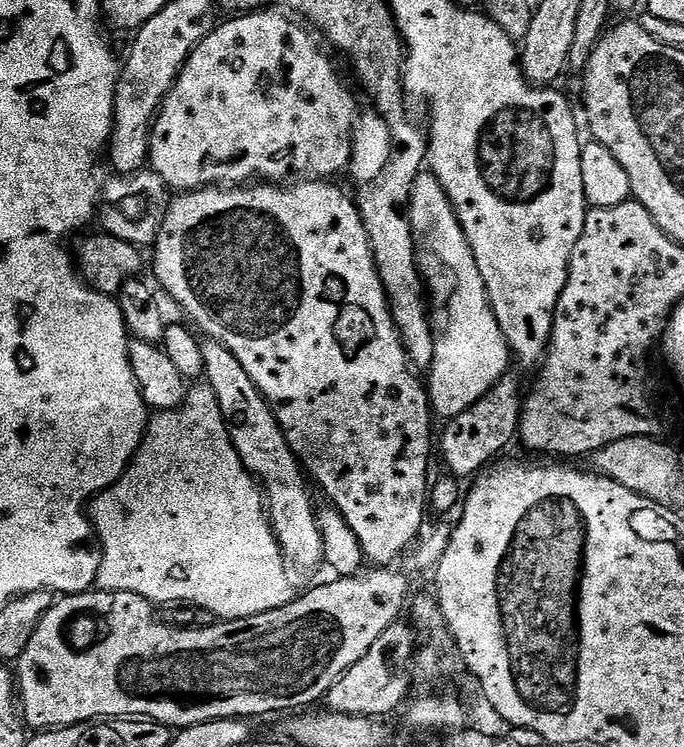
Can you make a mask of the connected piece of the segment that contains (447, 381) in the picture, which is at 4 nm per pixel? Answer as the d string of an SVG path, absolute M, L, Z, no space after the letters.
M421 171L420 177L412 187L412 199L410 201L410 219L412 230L417 237L448 267L452 280L456 283L456 289L448 300L448 321L444 324L444 333L439 333L432 359L432 367L426 376L426 387L428 395L433 401L440 404L448 404L448 420L458 418L474 402L478 402L491 388L499 382L509 371L508 340L502 334L502 326L498 326L498 318L494 318L494 310L490 306L490 298L486 294L486 286L482 282L482 274L478 274L478 262L474 262L474 250L470 250L470 242L462 230L462 226L456 217L456 211L452 209L450 198L446 190L438 182L438 178L431 171Z

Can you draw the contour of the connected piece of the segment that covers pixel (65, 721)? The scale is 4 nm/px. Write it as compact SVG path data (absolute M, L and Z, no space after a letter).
M372 566L361 570L354 576L332 578L329 584L320 584L317 588L309 590L305 596L297 595L286 606L278 610L270 610L262 614L254 614L250 618L241 620L225 620L217 622L210 628L180 629L171 624L161 624L153 605L143 600L138 594L129 592L80 592L77 596L68 596L65 600L57 599L51 610L42 618L38 630L34 630L34 638L30 638L30 646L15 661L14 675L18 689L18 707L22 719L29 729L51 730L53 728L68 728L71 724L87 724L90 720L103 720L105 718L143 718L156 720L159 724L167 724L173 730L189 728L202 722L211 720L234 720L237 718L253 718L252 716L268 716L271 712L288 712L304 710L315 700L323 701L334 682L340 675L374 642L378 642L378 634L401 619L400 611L404 608L404 599L408 596L408 580L392 566Z

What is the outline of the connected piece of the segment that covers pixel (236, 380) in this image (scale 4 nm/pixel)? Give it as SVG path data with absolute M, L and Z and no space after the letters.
M209 338L201 339L200 353L204 363L203 379L214 390L214 398L218 398L230 442L238 450L238 458L242 458L248 471L262 485L272 532L285 561L293 569L321 567L324 564L324 547L316 522L317 505L312 504L305 469L286 442L271 404L265 400L258 386L254 386L250 374L242 370L242 362L238 362L236 355L224 344Z

